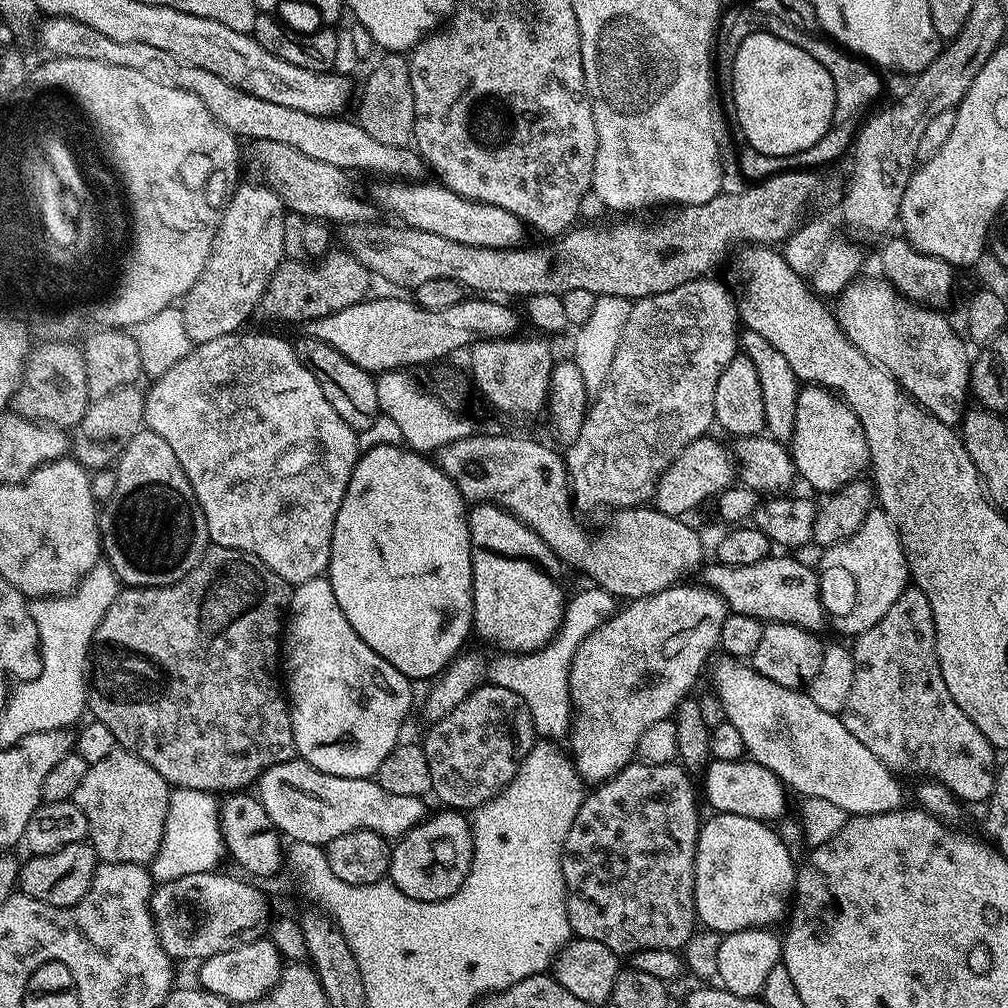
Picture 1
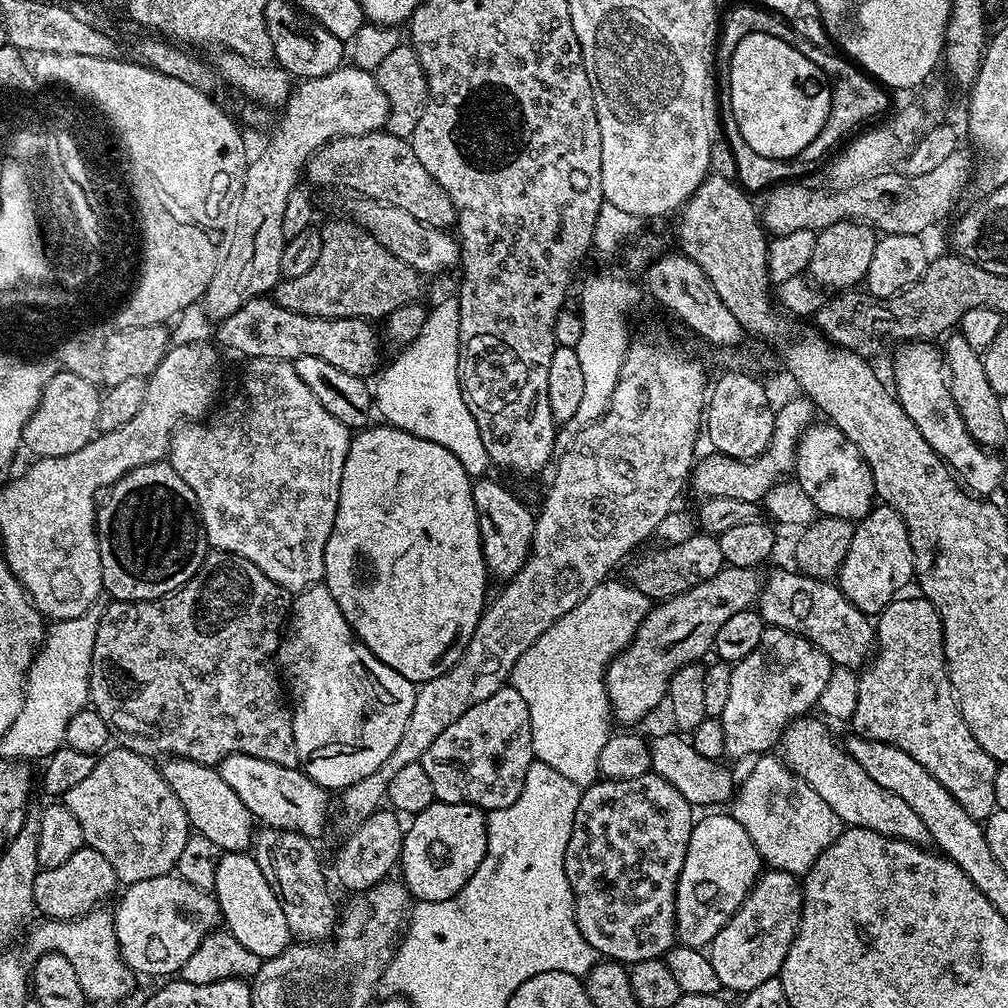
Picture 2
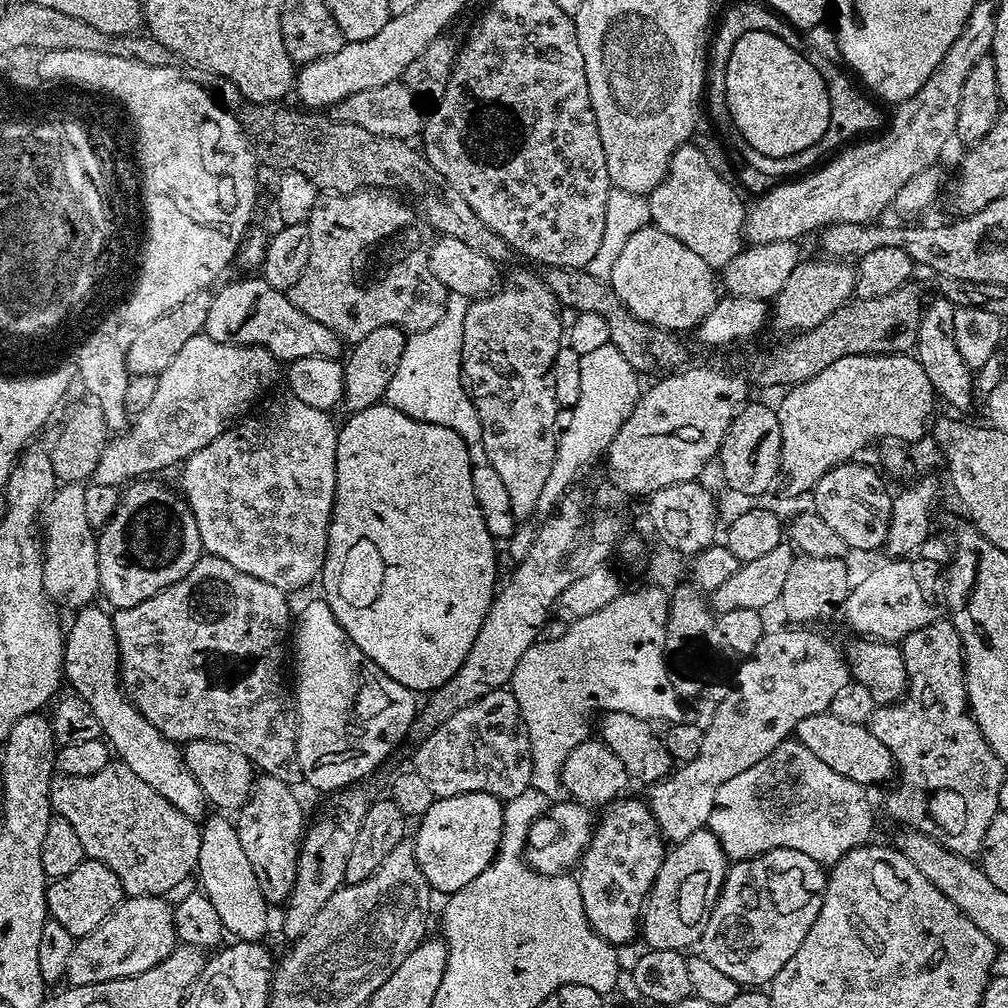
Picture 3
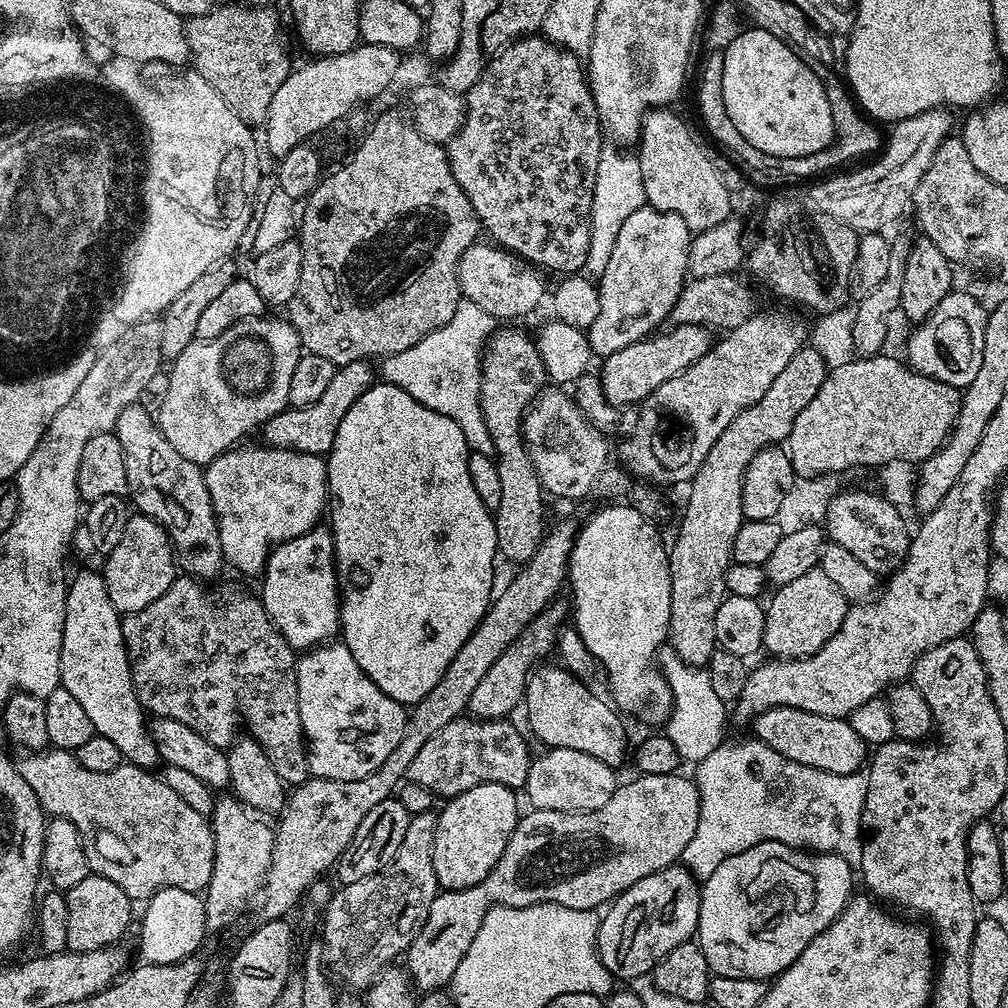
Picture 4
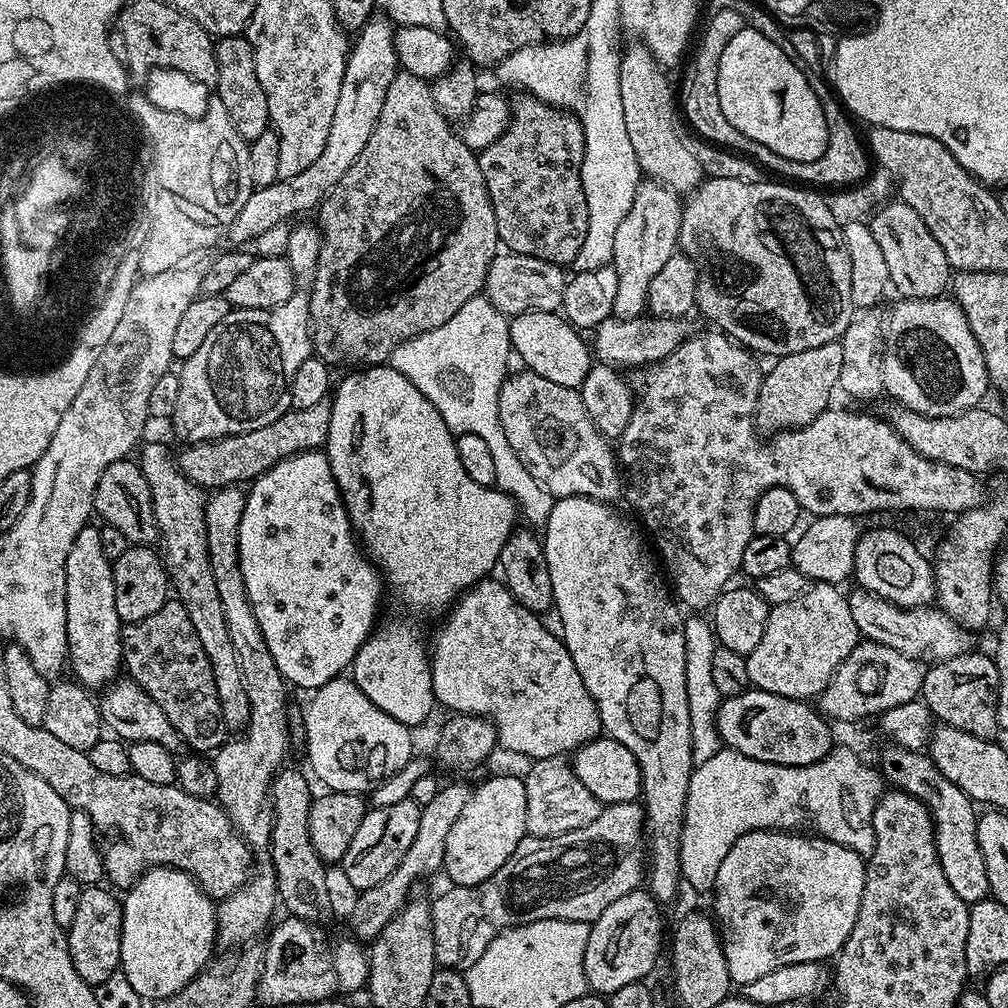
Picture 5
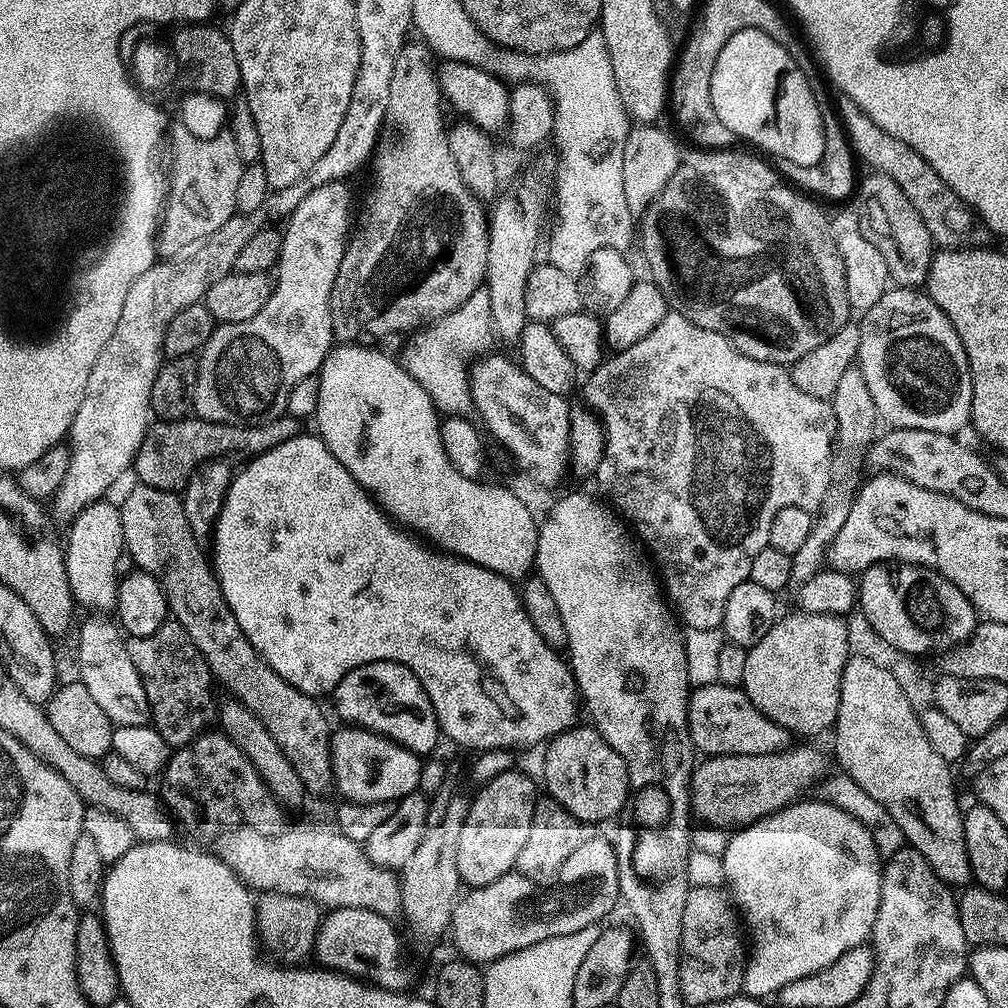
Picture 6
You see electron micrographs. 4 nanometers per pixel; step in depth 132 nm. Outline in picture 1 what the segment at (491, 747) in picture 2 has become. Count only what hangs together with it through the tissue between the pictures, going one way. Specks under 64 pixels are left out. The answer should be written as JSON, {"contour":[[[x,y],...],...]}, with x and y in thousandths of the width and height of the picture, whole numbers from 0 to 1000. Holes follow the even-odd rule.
{"contour":[[[481,677],[456,699],[430,717],[419,730],[423,760],[427,760],[428,789],[448,804],[471,804],[491,794],[514,768],[514,760],[533,737],[526,704],[514,688]]]}

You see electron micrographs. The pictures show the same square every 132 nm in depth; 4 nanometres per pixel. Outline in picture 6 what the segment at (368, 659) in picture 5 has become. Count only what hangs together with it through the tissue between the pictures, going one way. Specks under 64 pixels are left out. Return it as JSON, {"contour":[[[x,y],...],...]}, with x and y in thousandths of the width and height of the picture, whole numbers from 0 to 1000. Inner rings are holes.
{"contour":[[[380,655],[379,657],[367,657],[363,661],[355,661],[351,665],[347,665],[347,669],[343,669],[343,673],[339,673],[335,677],[331,693],[333,693],[333,706],[341,713],[338,715],[354,722],[374,726],[377,730],[395,736],[408,746],[414,748],[432,747],[429,745],[432,744],[433,737],[438,734],[437,717],[433,715],[431,700],[427,696],[423,685],[417,680],[415,673],[411,673],[409,666],[398,659]]]}

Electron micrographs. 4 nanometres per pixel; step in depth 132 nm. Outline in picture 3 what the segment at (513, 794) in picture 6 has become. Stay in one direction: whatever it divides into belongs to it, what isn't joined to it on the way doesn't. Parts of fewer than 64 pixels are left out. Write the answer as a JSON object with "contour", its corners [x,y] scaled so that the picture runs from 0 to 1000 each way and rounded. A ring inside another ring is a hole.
{"contour":[[[467,786],[466,788],[454,788],[453,790],[436,791],[423,804],[421,810],[416,811],[417,822],[411,828],[413,839],[413,854],[423,867],[423,875],[434,886],[447,887],[458,883],[458,879],[466,879],[478,863],[482,863],[496,844],[496,834],[500,832],[500,798],[496,791],[487,790],[481,786]]]}

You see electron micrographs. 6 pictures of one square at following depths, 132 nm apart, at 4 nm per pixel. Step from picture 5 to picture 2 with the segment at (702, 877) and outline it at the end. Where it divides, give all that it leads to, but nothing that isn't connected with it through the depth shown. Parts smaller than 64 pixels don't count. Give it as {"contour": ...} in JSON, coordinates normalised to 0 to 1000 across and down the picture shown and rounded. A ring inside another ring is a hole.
{"contour":[[[758,748],[749,755],[725,795],[724,809],[752,843],[755,854],[770,863],[801,866],[807,855],[833,830],[833,810],[819,797],[815,788],[791,770],[773,749]]]}

